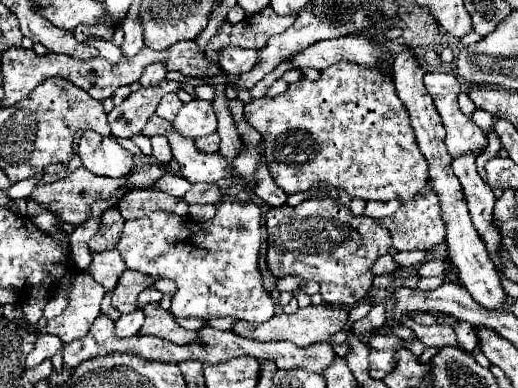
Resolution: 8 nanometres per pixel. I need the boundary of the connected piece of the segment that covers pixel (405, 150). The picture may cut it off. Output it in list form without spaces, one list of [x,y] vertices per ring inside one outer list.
[[[338,61],[338,63],[330,65],[330,67],[326,67],[318,81],[302,79],[298,83],[288,85],[286,93],[282,93],[282,95],[278,95],[274,99],[268,99],[268,97],[252,99],[244,107],[244,115],[246,115],[248,123],[268,123],[268,169],[270,169],[270,175],[274,177],[276,185],[284,193],[288,193],[288,195],[292,195],[292,193],[306,193],[314,185],[324,183],[324,185],[330,185],[330,187],[334,187],[338,191],[346,191],[352,199],[354,197],[360,197],[360,199],[366,199],[366,201],[398,199],[400,203],[406,203],[406,201],[412,201],[428,183],[426,181],[428,179],[426,159],[422,159],[422,155],[418,155],[418,143],[414,143],[414,131],[410,131],[410,119],[406,119],[406,107],[402,107],[402,101],[398,99],[398,95],[394,91],[392,77],[384,75],[384,73],[380,73],[376,69],[370,69],[370,67],[352,63],[352,61]]]

